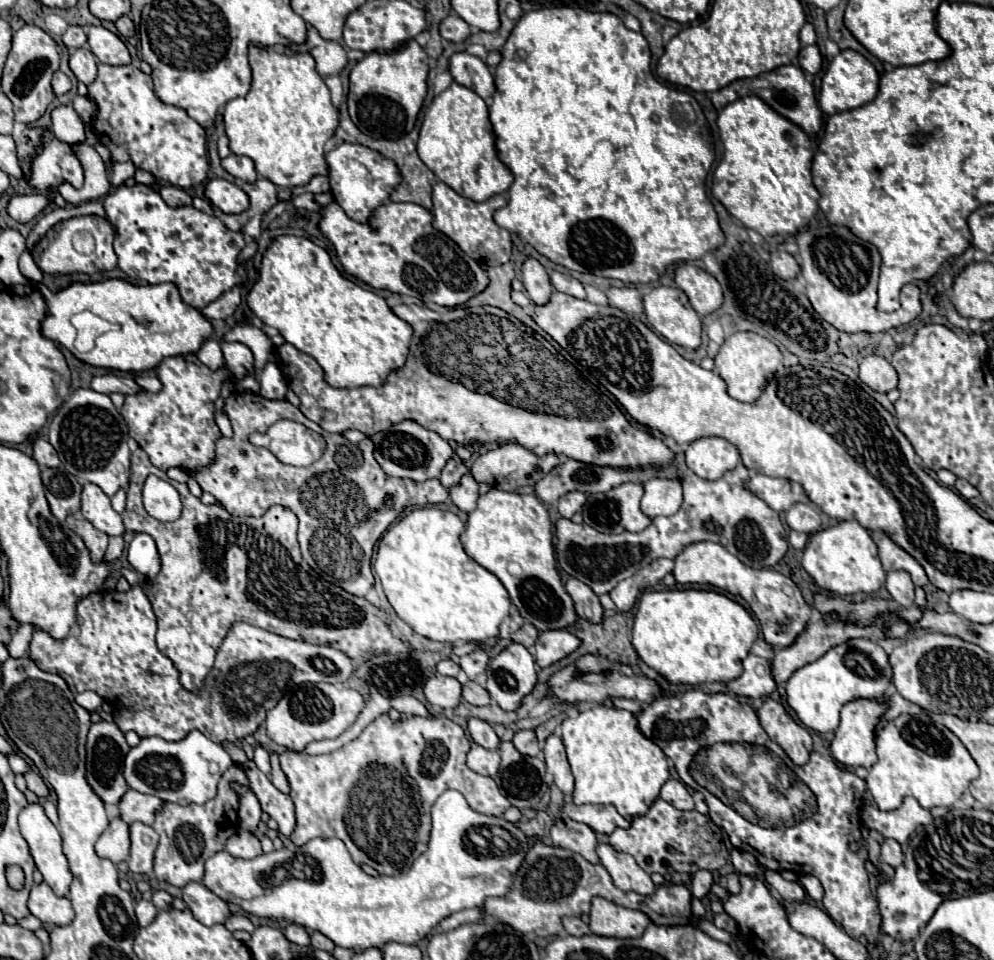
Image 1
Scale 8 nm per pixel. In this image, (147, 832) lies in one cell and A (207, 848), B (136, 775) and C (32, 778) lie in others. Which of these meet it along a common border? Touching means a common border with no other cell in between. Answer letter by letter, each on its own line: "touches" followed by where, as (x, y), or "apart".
A: touches (156, 848)
B: apart
C: apart

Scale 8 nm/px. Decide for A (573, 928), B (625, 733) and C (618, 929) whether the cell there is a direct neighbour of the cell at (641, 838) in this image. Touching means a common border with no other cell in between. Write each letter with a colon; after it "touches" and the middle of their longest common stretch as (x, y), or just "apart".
A: apart
B: touches (646, 811)
C: apart

